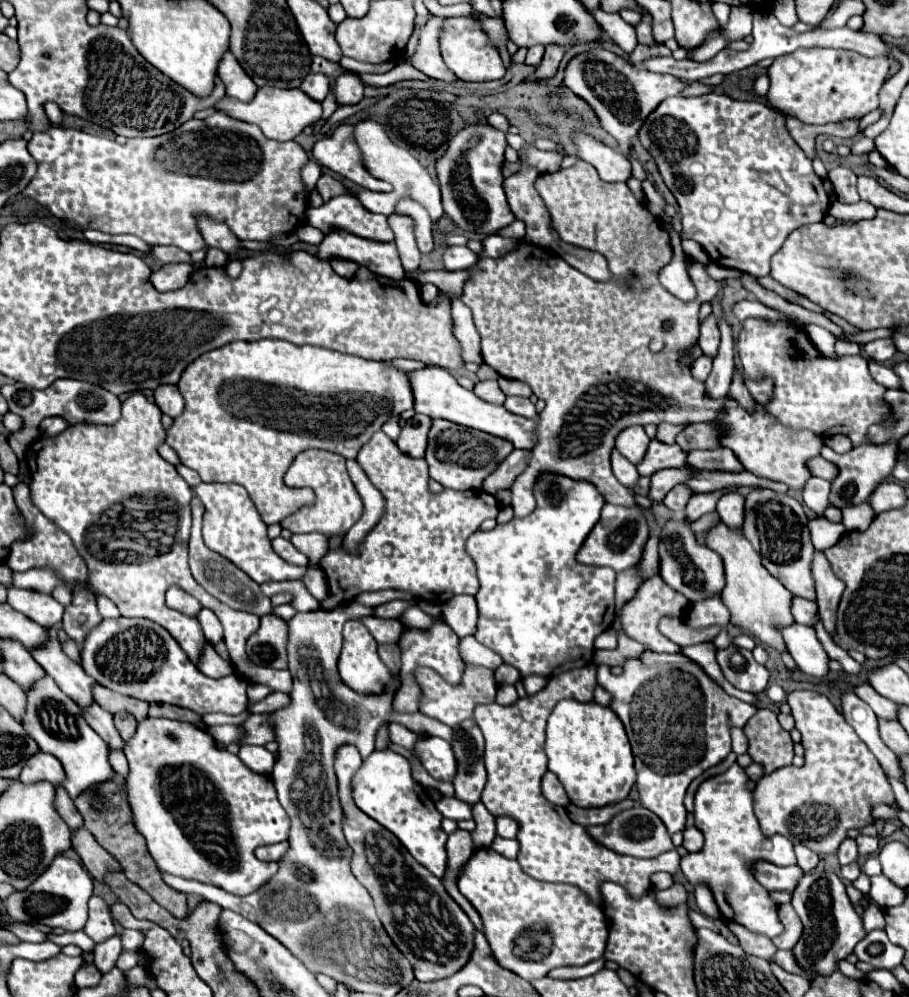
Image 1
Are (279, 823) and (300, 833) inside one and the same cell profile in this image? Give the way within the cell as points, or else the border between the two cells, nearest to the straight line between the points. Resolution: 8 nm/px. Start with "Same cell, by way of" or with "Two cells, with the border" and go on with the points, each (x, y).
Two cells, with the border (238, 756), (252, 771), (257, 771), (261, 774), (271, 774), (277, 791), (278, 801), (291, 819), (288, 840)

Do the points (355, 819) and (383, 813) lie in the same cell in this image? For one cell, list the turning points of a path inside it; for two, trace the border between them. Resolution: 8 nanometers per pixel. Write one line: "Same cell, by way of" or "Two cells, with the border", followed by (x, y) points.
Two cells, with the border (353, 780), (352, 795), (356, 805), (366, 815), (375, 819), (382, 827), (391, 831), (405, 847)

